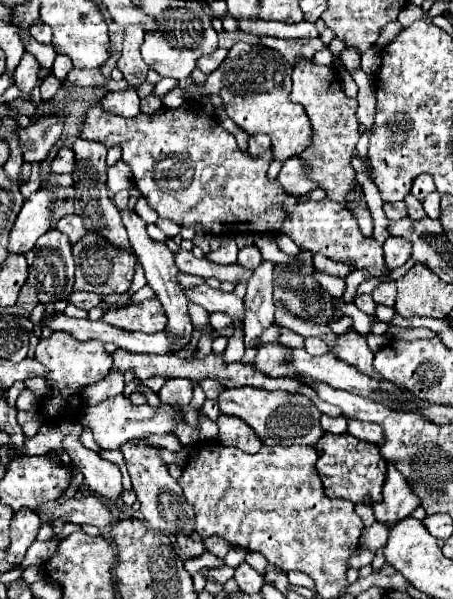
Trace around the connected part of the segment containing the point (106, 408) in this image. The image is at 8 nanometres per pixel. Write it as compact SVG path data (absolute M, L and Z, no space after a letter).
M123 394L113 396L97 406L87 406L81 418L83 426L89 426L93 430L95 442L103 450L119 450L121 444L129 442L131 438L145 436L145 434L169 434L177 420L181 420L181 416L179 416L179 410L173 406L161 406L159 410L151 408L149 404L133 406L131 400L125 398Z

